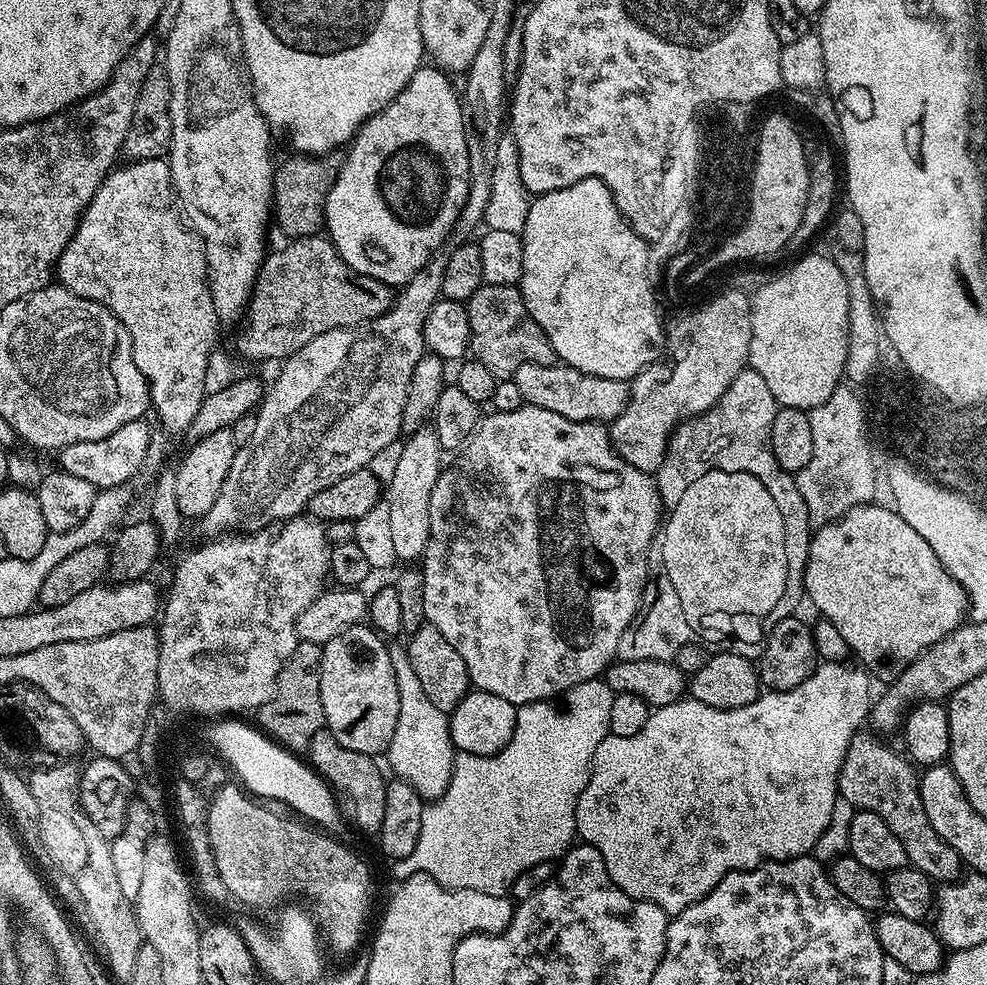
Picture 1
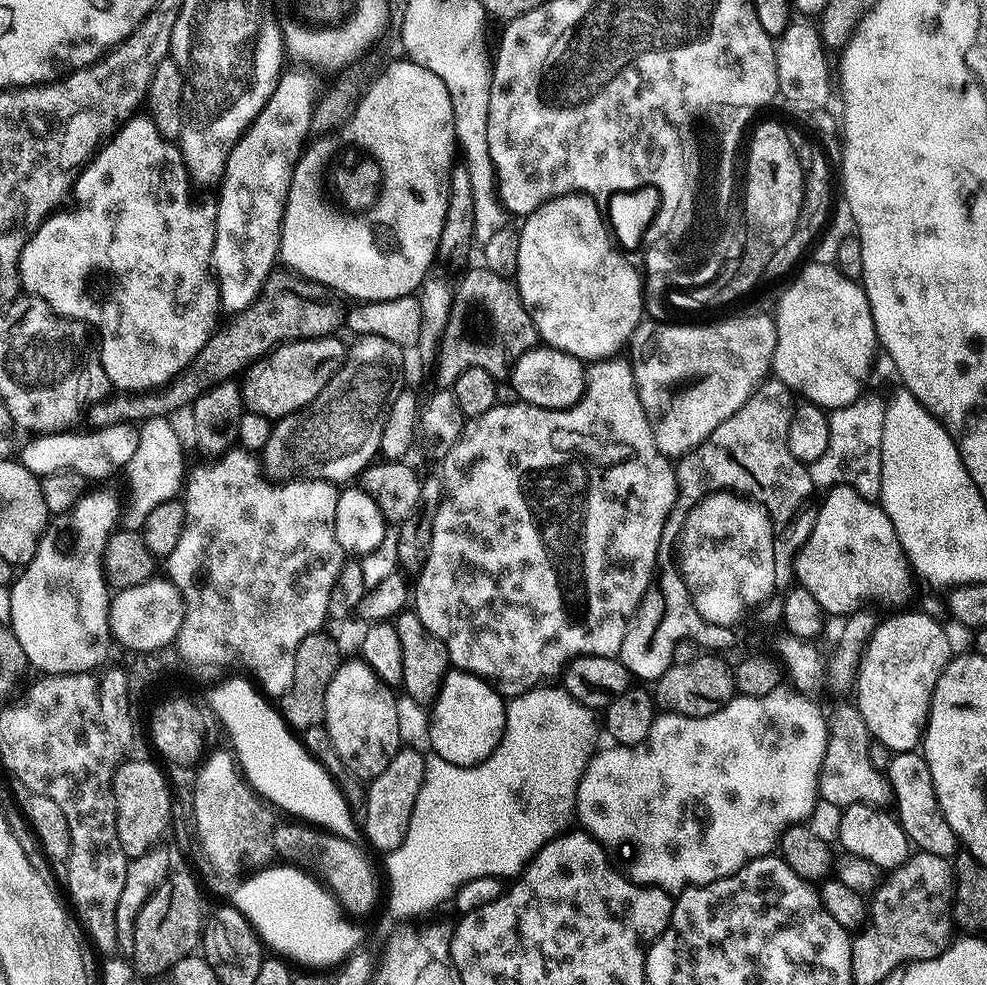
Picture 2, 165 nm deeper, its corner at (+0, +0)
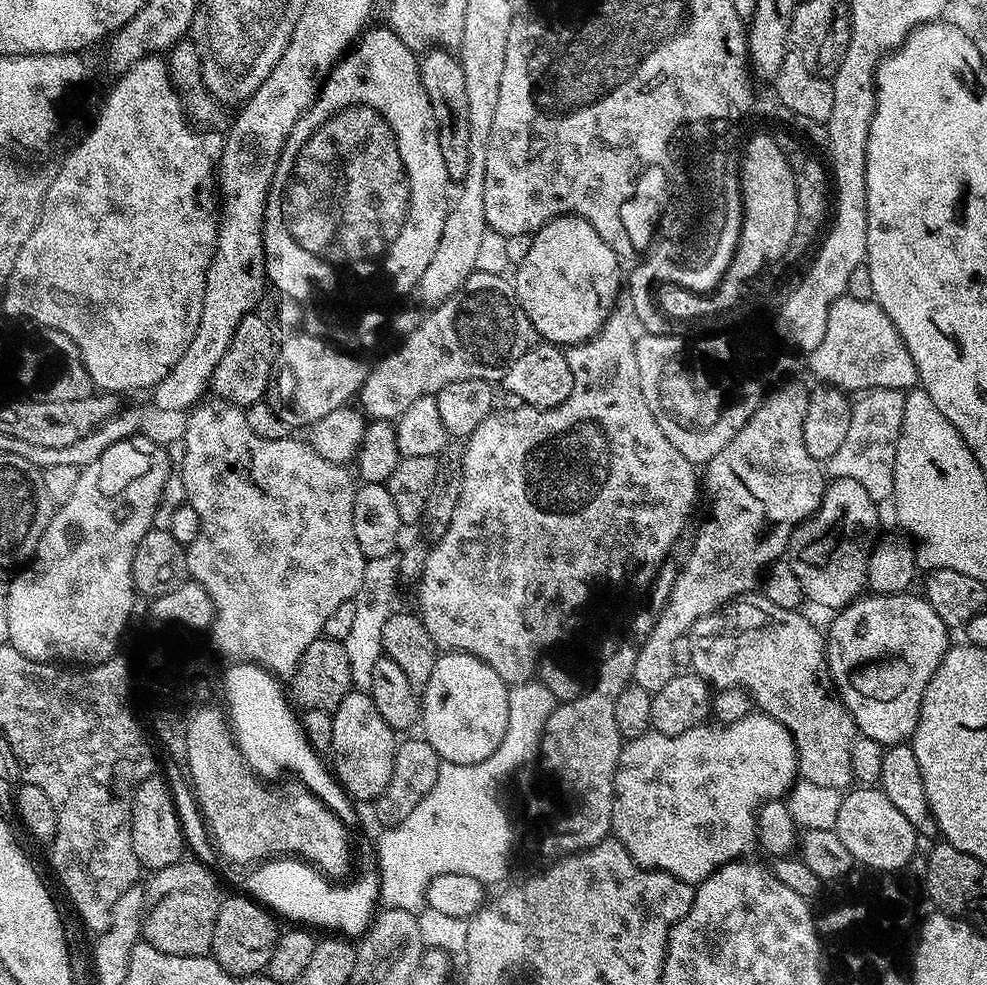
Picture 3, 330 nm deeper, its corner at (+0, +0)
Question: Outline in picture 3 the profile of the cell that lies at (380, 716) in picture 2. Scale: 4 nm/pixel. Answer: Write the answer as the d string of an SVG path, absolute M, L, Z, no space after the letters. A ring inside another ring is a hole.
M364 690L349 691L332 713L332 721L331 771L353 801L374 802L382 790L386 790L386 782L390 782L390 770L398 743L397 733L386 722L382 722L378 706L374 706L371 696Z

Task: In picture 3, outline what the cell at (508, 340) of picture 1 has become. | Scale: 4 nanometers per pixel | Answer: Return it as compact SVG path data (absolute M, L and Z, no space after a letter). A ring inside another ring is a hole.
M472 271L456 293L429 312L432 313L429 316L427 313L389 356L381 355L373 363L358 393L358 408L365 417L395 421L414 398L431 396L450 382L462 382L466 378L503 381L511 364L538 340L507 275Z

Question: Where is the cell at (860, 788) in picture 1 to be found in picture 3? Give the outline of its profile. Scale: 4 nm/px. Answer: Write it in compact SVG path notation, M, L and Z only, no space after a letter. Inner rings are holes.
M759 591L747 592L729 600L717 612L698 618L688 631L686 653L692 659L691 671L708 681L713 689L745 688L759 711L788 728L796 743L796 767L803 779L844 790L853 783L850 746L858 735L856 723L839 695L834 694L832 677L828 675L825 633L821 629L819 632L802 613L795 608L774 606Z

